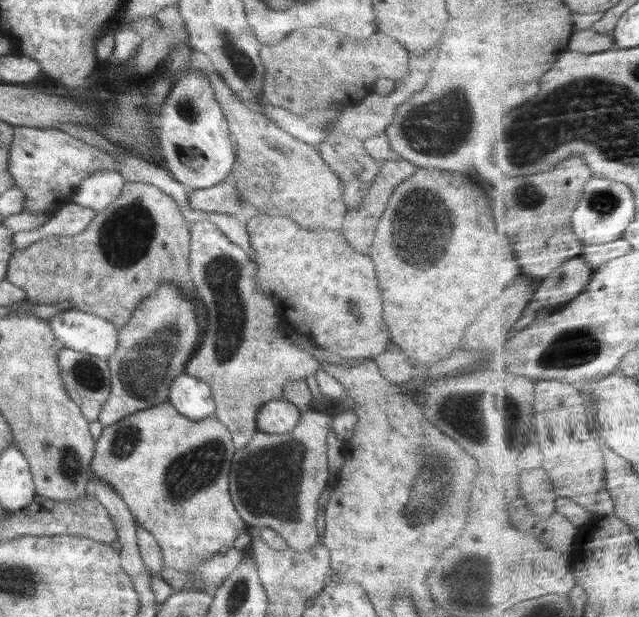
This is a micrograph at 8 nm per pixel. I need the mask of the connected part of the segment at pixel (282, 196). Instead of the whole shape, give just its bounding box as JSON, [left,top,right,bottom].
[200,60,349,229]

